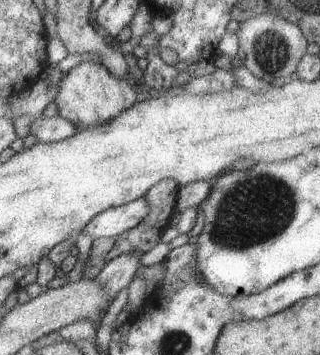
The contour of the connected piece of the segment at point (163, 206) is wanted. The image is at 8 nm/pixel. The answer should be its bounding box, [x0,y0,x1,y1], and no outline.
[105,178,178,261]

